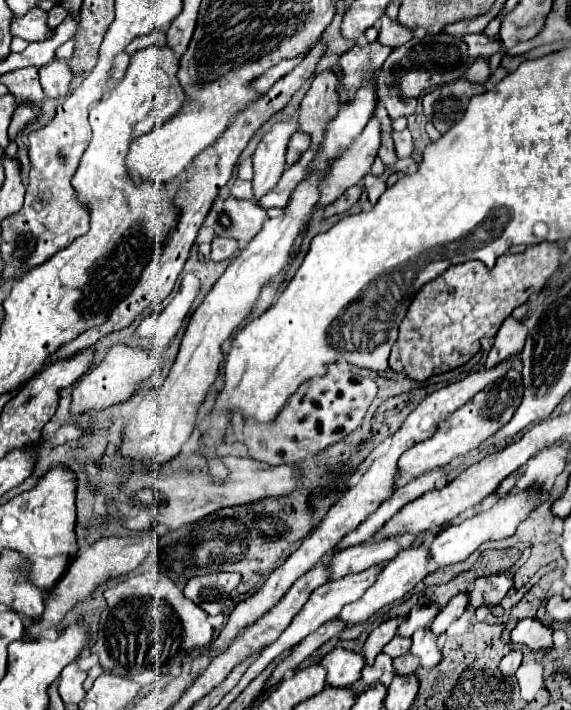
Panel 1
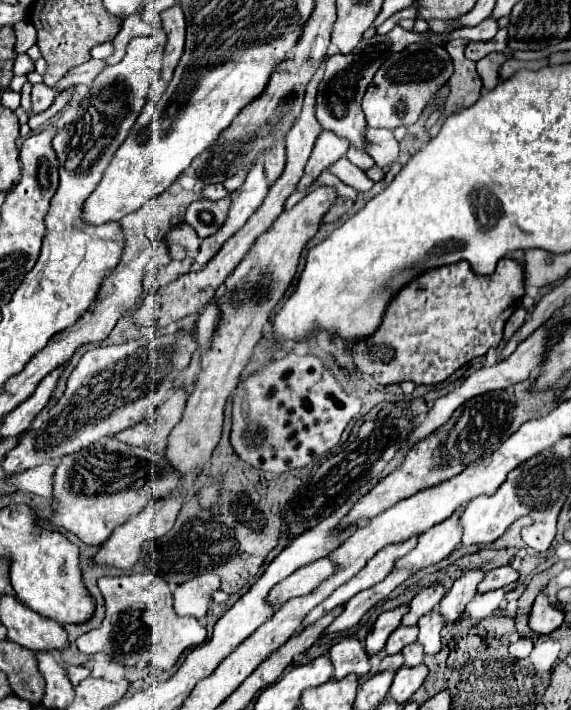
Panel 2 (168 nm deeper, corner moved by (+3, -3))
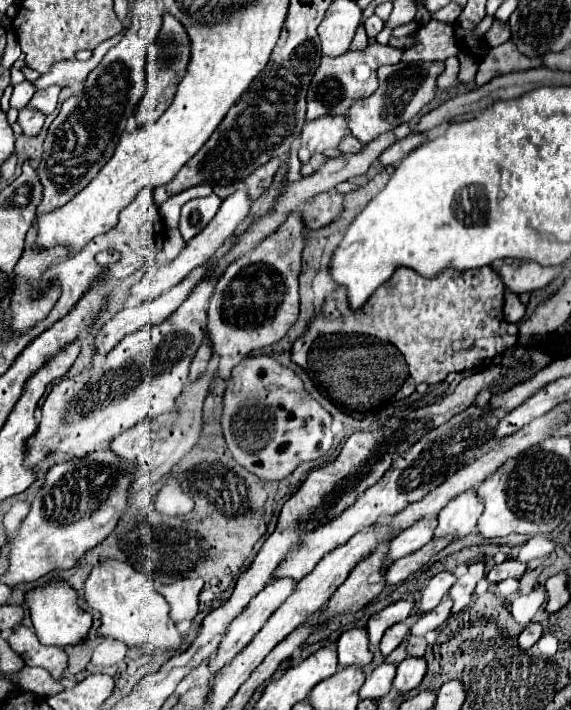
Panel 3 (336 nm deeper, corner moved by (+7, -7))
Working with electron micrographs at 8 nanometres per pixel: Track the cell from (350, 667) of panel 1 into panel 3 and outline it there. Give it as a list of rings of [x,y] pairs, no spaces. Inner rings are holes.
[[[353,628],[341,634],[337,640],[337,652],[339,652],[339,666],[357,666],[363,668],[371,664],[373,654],[369,650],[369,638],[363,628]]]

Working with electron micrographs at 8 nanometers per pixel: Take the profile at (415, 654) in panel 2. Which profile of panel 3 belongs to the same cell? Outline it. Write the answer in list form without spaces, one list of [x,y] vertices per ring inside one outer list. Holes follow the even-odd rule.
[[[411,636],[409,642],[407,642],[407,656],[413,656],[413,658],[421,658],[425,654],[425,638],[417,638],[417,636]]]

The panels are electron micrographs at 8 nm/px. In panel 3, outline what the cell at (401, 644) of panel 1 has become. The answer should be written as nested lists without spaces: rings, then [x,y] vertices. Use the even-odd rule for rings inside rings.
[[[405,622],[391,626],[391,630],[387,630],[387,634],[379,644],[379,650],[383,652],[383,656],[389,656],[407,638],[407,634],[409,634],[409,626]]]

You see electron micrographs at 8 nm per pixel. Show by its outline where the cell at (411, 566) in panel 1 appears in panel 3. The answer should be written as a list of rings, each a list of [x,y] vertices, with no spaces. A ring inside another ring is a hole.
[[[467,490],[453,498],[441,512],[439,512],[439,524],[435,528],[433,540],[453,536],[453,540],[461,540],[467,534],[473,532],[477,518],[483,512],[483,504],[479,502],[477,494],[473,490]]]

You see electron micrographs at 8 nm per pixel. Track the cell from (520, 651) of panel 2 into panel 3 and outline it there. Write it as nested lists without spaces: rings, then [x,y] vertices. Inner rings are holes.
[[[529,624],[521,634],[519,634],[519,638],[517,638],[517,642],[519,642],[519,648],[521,650],[529,650],[537,640],[539,640],[539,636],[541,636],[541,632],[543,632],[543,628],[541,628],[541,624]]]

